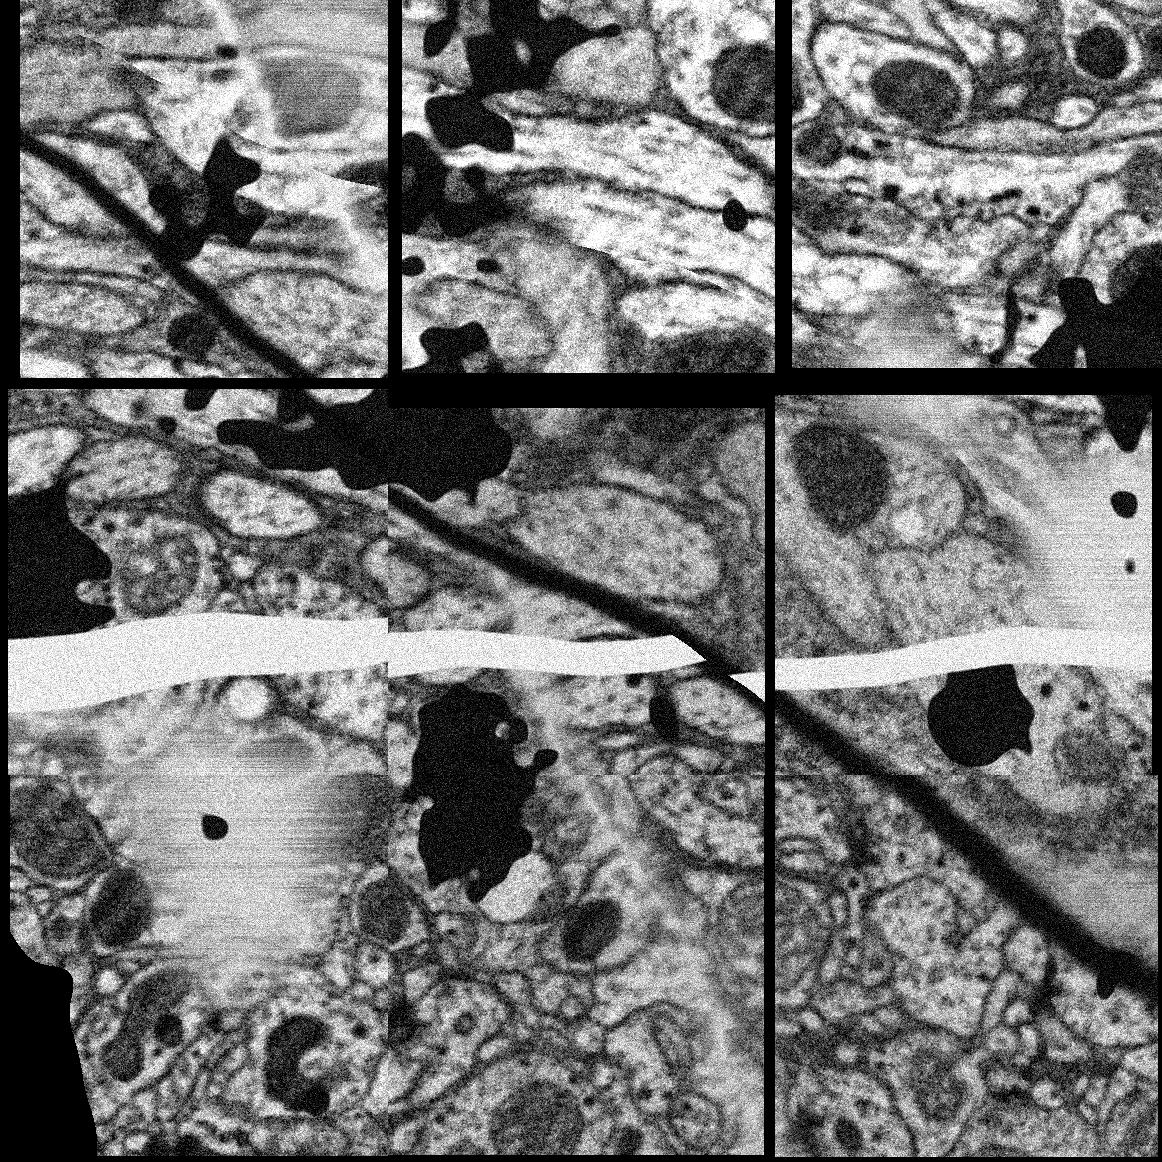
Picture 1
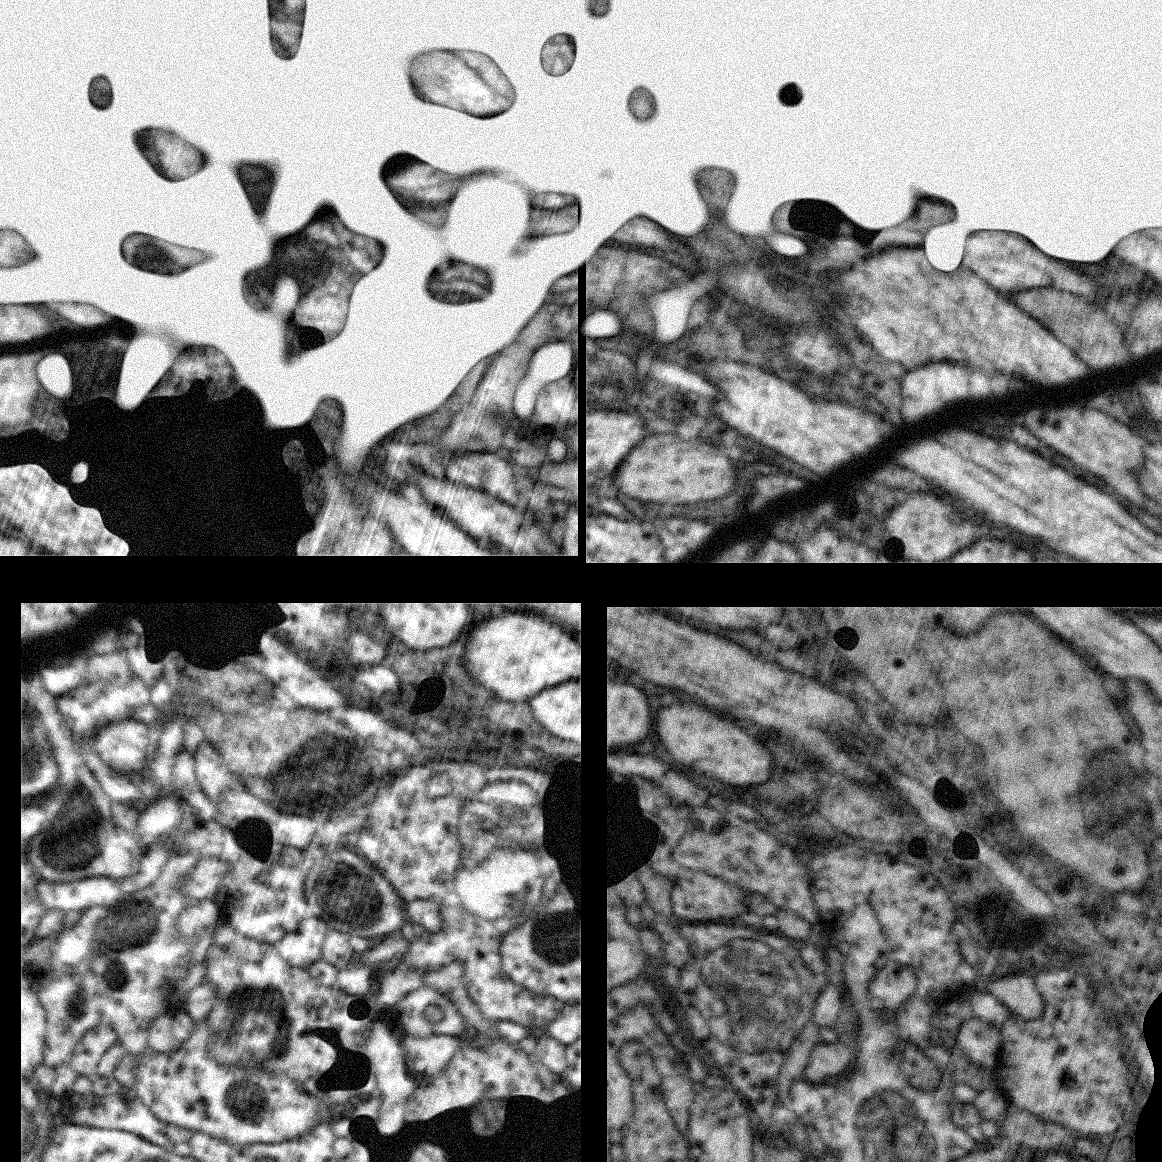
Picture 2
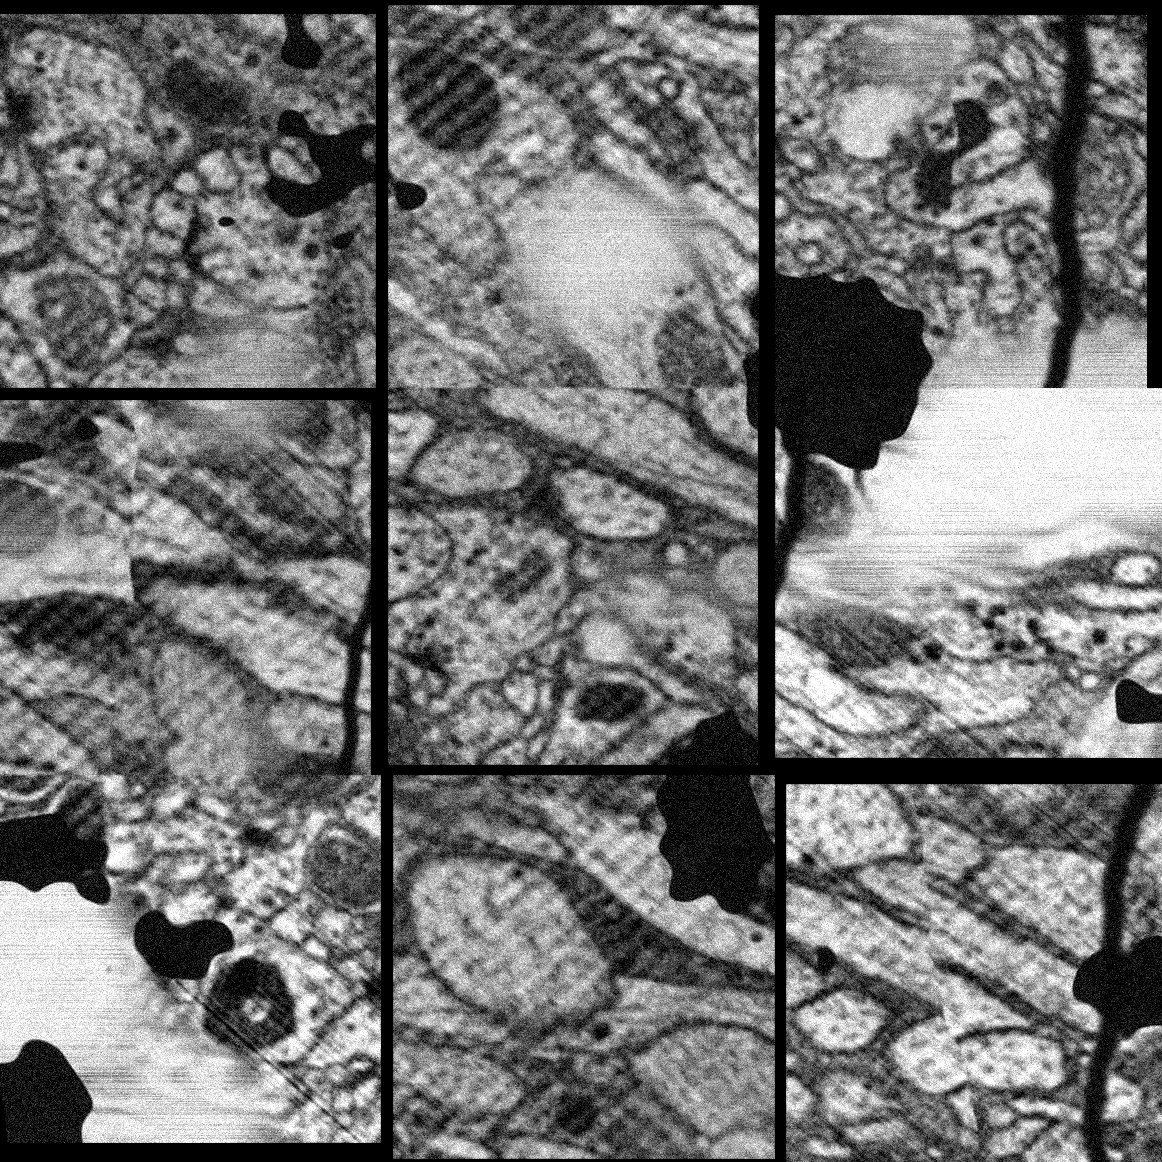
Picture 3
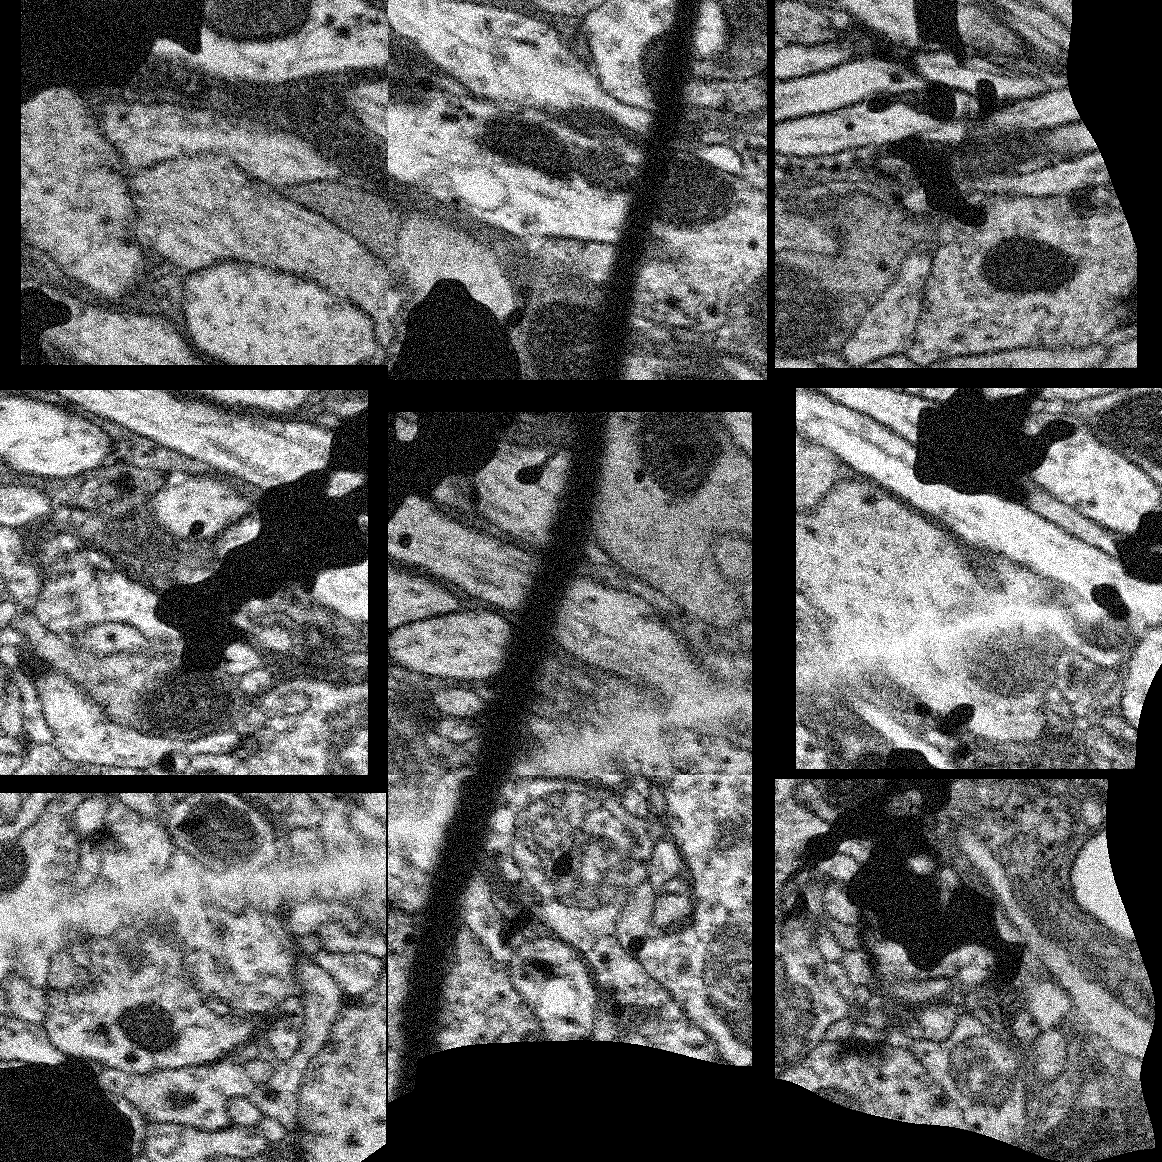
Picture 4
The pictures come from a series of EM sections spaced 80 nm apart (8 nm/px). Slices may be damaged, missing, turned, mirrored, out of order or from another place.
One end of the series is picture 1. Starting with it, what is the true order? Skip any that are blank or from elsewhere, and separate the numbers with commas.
1, 3, 2, 4

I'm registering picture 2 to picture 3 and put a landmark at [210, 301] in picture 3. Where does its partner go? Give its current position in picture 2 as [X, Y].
[1021, 1128]

